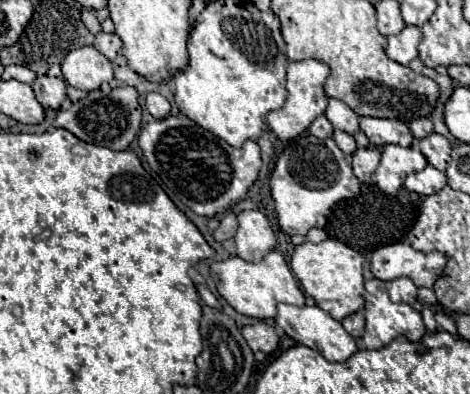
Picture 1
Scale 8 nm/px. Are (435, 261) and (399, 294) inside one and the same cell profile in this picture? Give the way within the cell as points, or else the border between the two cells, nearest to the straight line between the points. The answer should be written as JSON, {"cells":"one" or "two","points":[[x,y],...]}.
{"cells":"two","points":[[388,282],[394,281],[395,279],[400,279],[401,277],[408,277],[409,279],[411,279],[411,281],[413,281],[413,283],[418,288]]}

